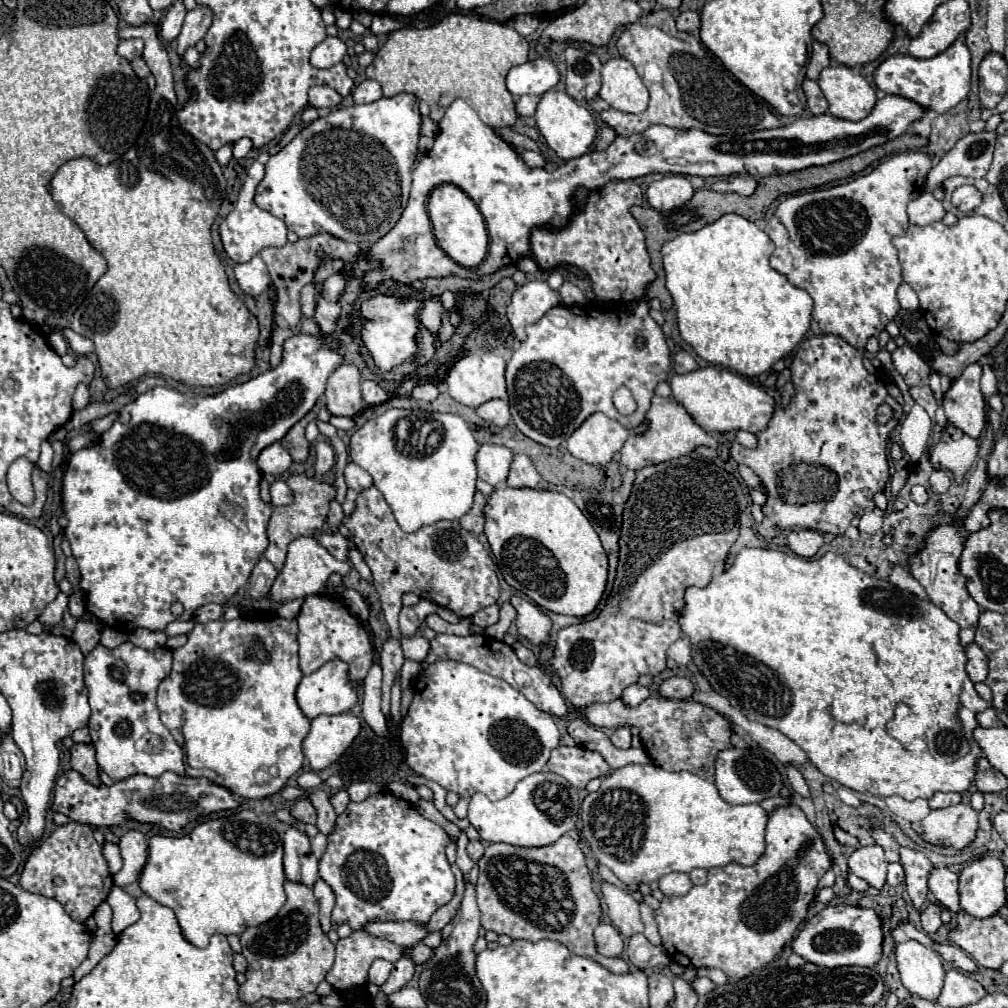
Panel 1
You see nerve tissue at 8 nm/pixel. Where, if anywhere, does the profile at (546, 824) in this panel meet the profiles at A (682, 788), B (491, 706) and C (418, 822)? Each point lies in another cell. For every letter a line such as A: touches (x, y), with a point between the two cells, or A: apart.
A: touches (580, 809)
B: touches (510, 792)
C: apart

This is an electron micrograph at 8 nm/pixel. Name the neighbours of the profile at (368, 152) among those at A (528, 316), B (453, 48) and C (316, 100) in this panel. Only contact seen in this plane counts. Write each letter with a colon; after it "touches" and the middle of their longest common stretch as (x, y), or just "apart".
A: apart
B: touches (402, 92)
C: touches (332, 109)

